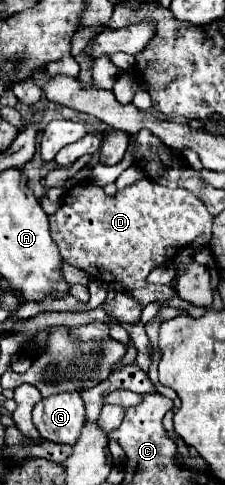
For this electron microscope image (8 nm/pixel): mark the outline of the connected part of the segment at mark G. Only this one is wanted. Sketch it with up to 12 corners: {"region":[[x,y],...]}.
{"region":[[78,391],[36,403],[42,439],[74,445],[84,425]]}

